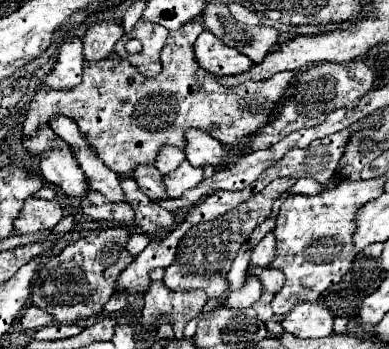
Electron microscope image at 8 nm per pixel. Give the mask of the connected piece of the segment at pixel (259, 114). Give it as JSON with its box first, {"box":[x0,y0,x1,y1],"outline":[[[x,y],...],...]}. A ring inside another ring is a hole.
{"box":[24,22,296,174],"outline":[[[188,22],[180,30],[170,32],[162,48],[162,72],[154,78],[144,78],[134,68],[124,68],[124,60],[118,58],[106,58],[102,66],[100,62],[84,60],[82,82],[78,86],[66,90],[42,86],[34,94],[24,122],[24,134],[36,132],[54,116],[68,116],[78,122],[78,128],[86,134],[96,154],[116,174],[130,174],[134,166],[154,164],[158,150],[166,144],[186,146],[184,130],[190,126],[206,130],[226,146],[250,142],[258,128],[270,122],[296,74],[282,72],[266,82],[244,82],[234,90],[226,90],[214,82],[212,74],[206,74],[206,70],[194,62],[194,40],[202,30],[204,26],[200,22]],[[100,74],[114,96],[100,96]],[[162,92],[166,92],[166,96],[158,96]]]}

